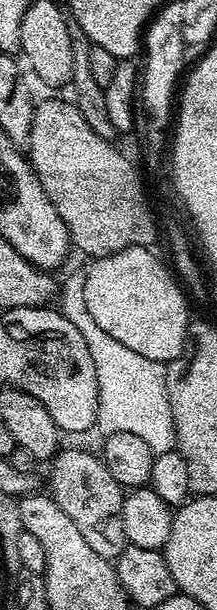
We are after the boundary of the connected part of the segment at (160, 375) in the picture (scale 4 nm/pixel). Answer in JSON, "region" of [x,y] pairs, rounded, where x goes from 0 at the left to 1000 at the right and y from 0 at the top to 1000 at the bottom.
{"region":[[[392,448],[323,449],[281,457],[286,516],[350,538],[369,538],[369,551],[387,551],[387,564],[406,564],[406,577],[424,577],[424,597],[442,597],[442,623],[452,625],[452,689],[447,703],[475,713],[516,708],[594,708],[636,720],[682,726],[710,746],[770,743],[806,736],[811,708],[793,689],[793,669],[774,662],[774,636],[765,634],[765,600],[719,590],[682,590],[682,584],[645,584],[608,577],[553,557],[498,551],[442,525],[406,511],[406,497],[387,492]]]}

